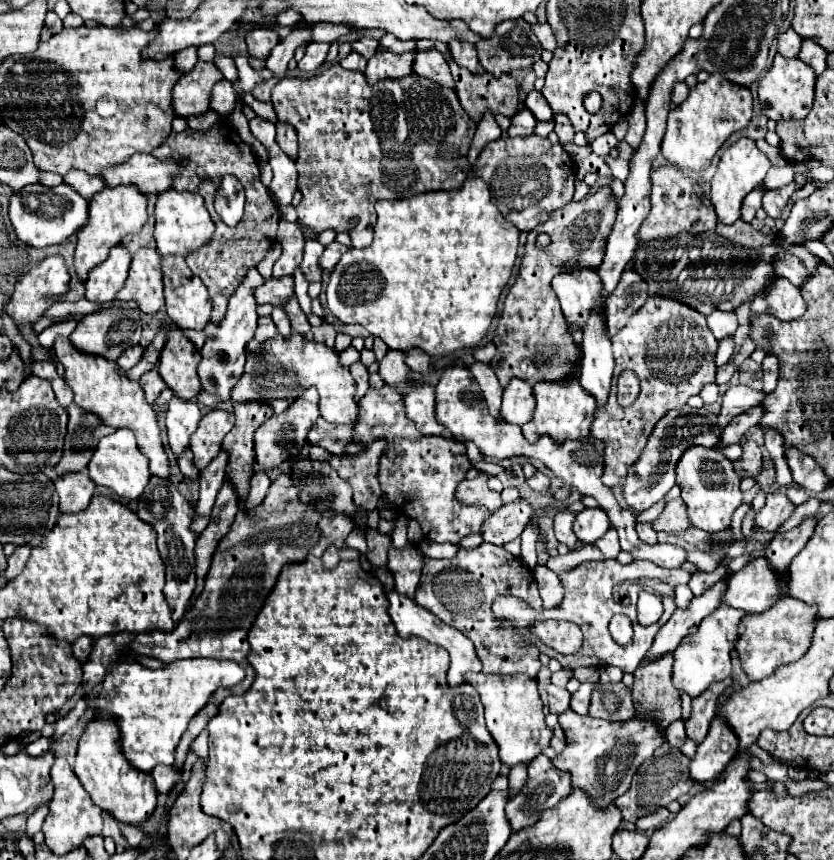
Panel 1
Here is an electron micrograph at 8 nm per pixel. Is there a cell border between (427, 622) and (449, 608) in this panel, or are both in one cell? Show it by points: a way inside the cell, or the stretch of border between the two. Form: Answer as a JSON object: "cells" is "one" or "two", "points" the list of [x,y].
{"cells":"two","points":[[413,598],[414,601],[418,602],[418,605],[430,610],[443,622],[452,625],[452,627],[464,633],[474,644],[477,656]]}

